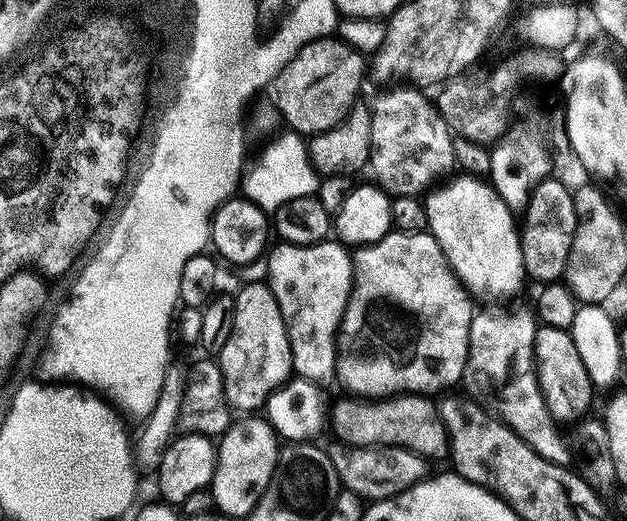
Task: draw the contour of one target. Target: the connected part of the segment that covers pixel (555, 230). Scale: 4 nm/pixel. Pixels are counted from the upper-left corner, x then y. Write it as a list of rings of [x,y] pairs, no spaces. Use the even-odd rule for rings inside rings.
[[[550,176],[537,184],[531,200],[521,216],[521,256],[526,277],[538,284],[558,283],[569,260],[569,248],[573,248],[573,236],[577,228],[575,195],[563,182]]]

